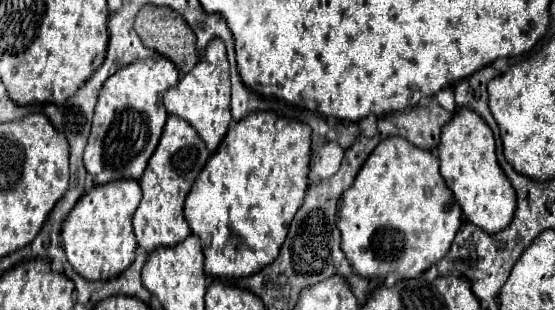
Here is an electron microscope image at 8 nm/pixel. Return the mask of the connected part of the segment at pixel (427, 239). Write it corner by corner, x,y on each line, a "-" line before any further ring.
386,138
382,140
374,152
368,156
364,168
358,172
352,188
348,188
348,192
344,192
342,196
342,202
340,202
340,212
338,212
338,228
342,232
342,248
344,248
344,254
348,256
348,260
352,260
352,268
356,268
356,272
360,272
360,276
368,276
368,278
376,278
376,276
386,276
390,272
398,272
400,276
416,276
424,270
428,270
432,264
436,264
438,260
442,260
458,232
462,224
462,208
456,204
454,196
452,196
452,190
446,188
444,184
444,178
440,176
440,170
438,170
438,156
430,150
422,150
422,148
416,148
414,144
410,144
408,140
404,138

